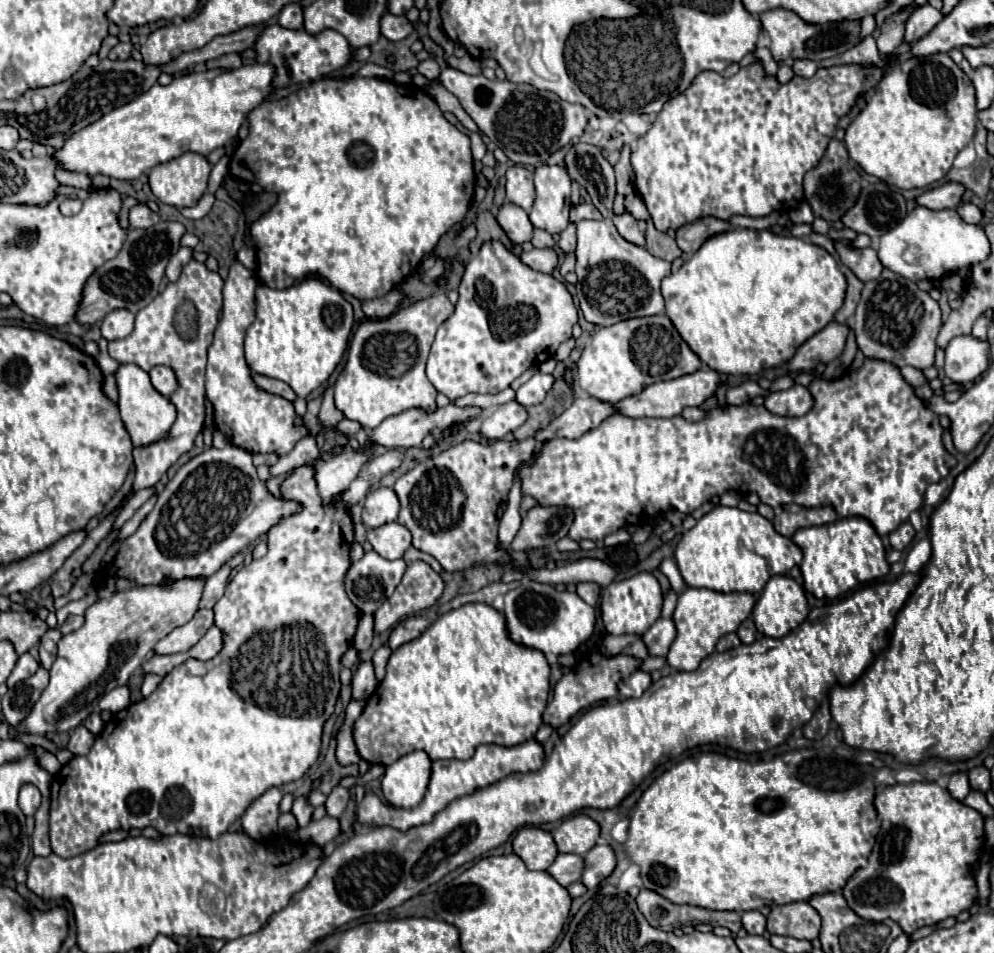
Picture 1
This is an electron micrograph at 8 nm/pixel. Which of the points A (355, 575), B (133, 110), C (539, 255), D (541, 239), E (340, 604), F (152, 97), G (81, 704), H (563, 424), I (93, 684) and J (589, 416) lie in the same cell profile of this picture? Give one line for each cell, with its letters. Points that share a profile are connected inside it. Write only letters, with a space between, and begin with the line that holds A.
A
B F
C
D
E
G I
H J

